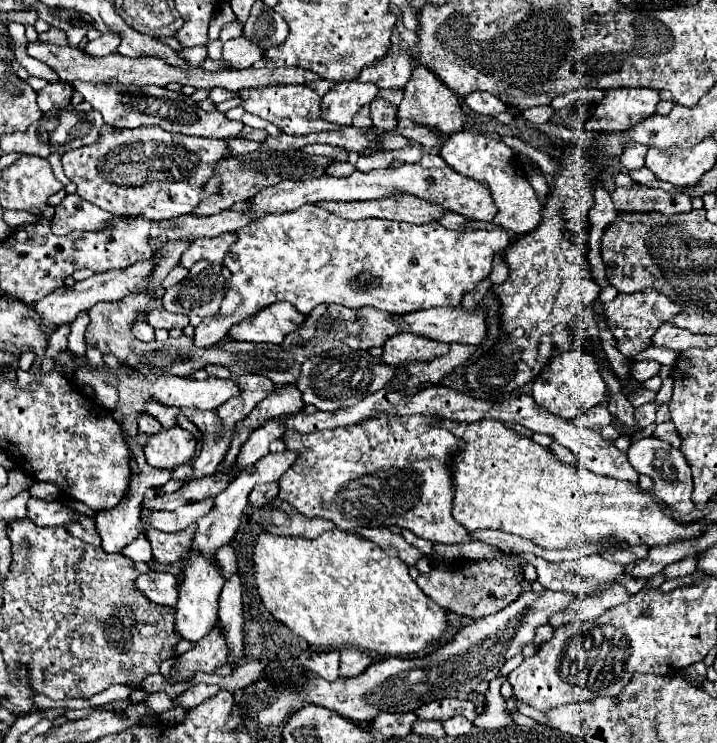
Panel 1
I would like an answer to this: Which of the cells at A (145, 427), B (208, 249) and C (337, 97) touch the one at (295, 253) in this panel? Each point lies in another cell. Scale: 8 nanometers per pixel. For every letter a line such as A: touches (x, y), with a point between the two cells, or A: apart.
A: apart
B: touches (230, 248)
C: apart

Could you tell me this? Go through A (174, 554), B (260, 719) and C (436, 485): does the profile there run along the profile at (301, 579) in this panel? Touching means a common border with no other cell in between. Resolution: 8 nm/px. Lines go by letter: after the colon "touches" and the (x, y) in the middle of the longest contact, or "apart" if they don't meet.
A: apart
B: touches (409, 656)
C: touches (344, 530)

